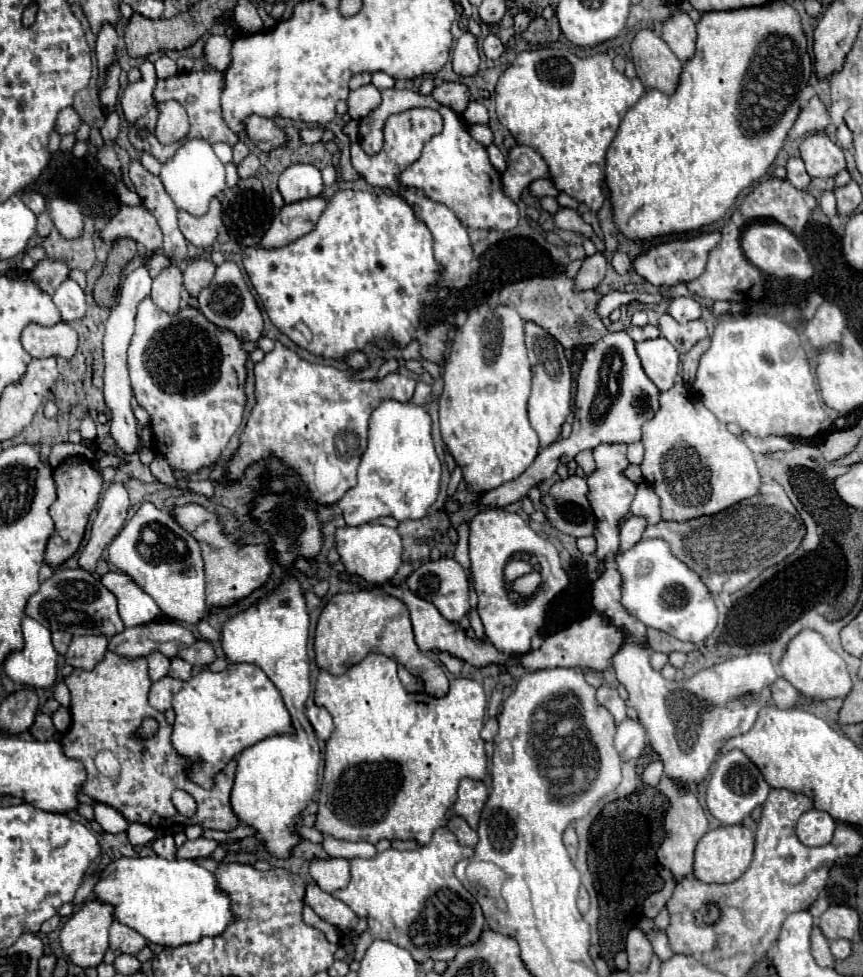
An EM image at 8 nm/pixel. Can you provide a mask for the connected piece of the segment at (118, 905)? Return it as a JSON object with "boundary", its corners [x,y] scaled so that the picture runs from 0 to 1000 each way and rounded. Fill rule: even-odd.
{"boundary":[[[138,878],[129,880],[108,909],[110,921],[131,927],[131,938],[159,952],[166,960],[187,968],[210,968],[235,958],[251,958],[270,944],[268,923],[254,911],[249,897],[224,880]]]}

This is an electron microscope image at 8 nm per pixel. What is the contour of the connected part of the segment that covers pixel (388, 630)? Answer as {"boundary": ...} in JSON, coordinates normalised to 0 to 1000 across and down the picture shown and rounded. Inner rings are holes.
{"boundary":[[[411,604],[400,608],[388,608],[379,620],[372,624],[365,643],[365,678],[372,686],[388,692],[402,688],[402,684],[416,680],[421,671],[439,667],[460,676],[476,690],[490,694],[492,708],[497,712],[516,712],[520,708],[520,698],[516,688],[490,667],[486,667],[479,655],[479,643],[474,635],[472,620],[451,608],[437,604]]]}

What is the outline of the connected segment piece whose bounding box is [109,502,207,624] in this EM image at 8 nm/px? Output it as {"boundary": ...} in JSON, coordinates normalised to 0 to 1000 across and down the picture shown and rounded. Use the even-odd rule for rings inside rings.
{"boundary":[[[168,514],[156,524],[156,528],[149,530],[149,534],[145,534],[140,545],[129,553],[126,565],[129,565],[129,571],[126,571],[129,577],[136,583],[140,583],[143,588],[149,588],[182,616],[182,620],[189,624],[191,631],[203,633],[203,635],[212,635],[212,637],[221,637],[221,639],[228,639],[238,631],[240,618],[238,618],[238,590],[235,590],[233,561],[228,557],[228,553],[219,545],[210,540],[207,536],[203,536],[203,532],[200,532],[200,528],[196,524],[189,524],[189,522],[180,520],[177,516]],[[175,534],[191,536],[203,549],[212,551],[214,559],[217,559],[217,569],[210,569],[210,571],[184,571],[184,575],[168,573],[161,567],[159,557],[163,553],[166,538],[175,536]]]}

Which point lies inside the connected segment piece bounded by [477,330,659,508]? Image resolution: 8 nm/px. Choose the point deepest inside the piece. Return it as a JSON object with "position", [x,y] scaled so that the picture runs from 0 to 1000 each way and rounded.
{"position":[701,423]}

